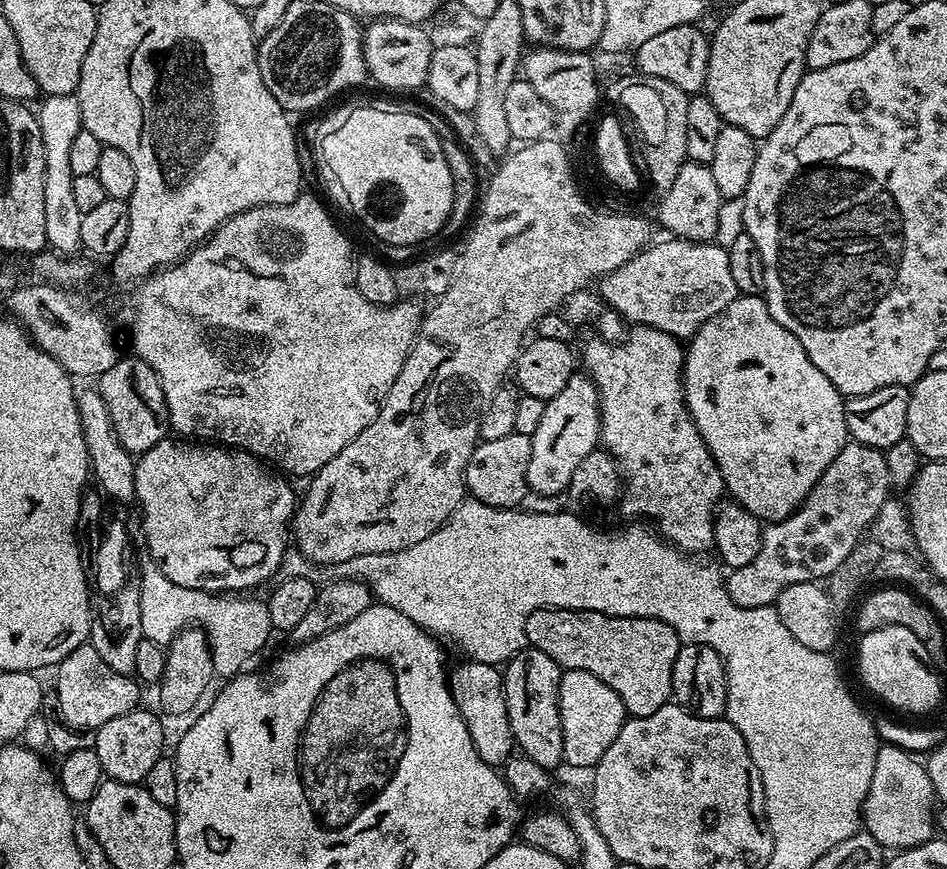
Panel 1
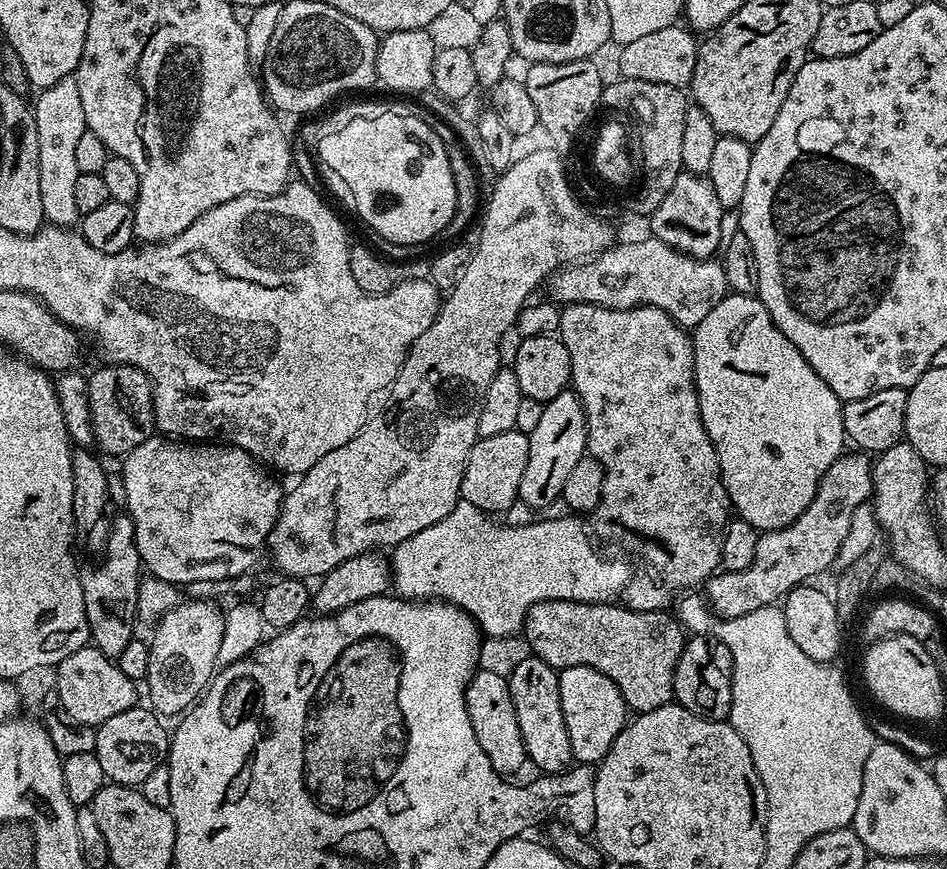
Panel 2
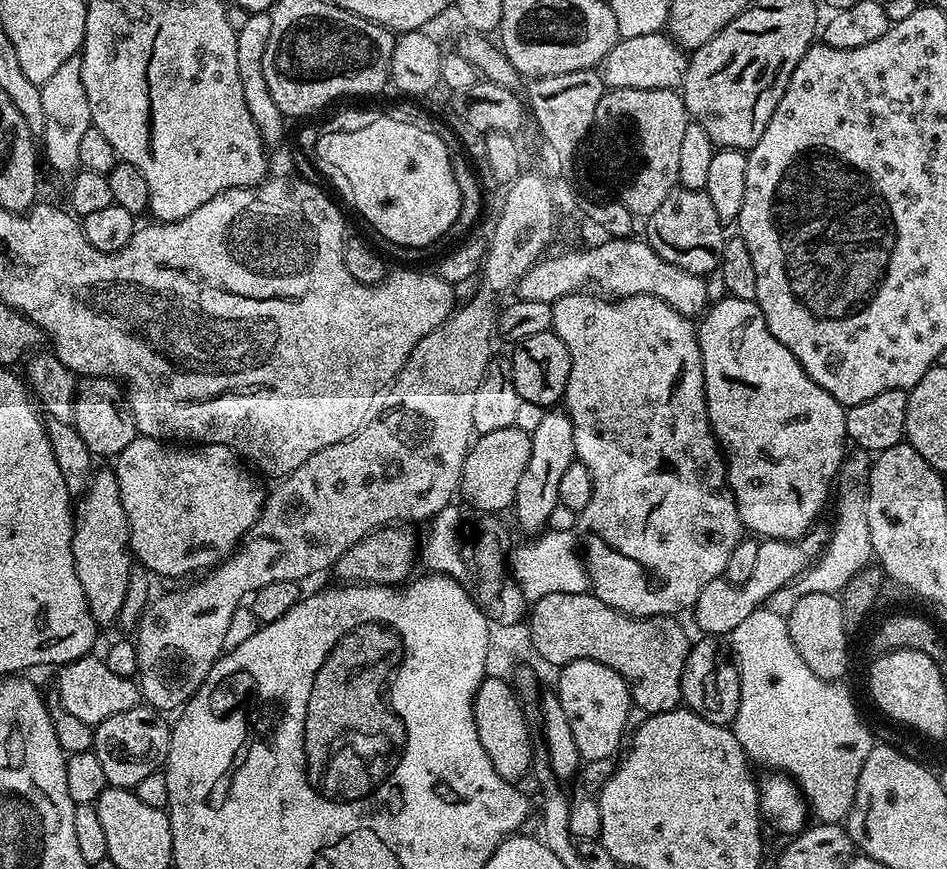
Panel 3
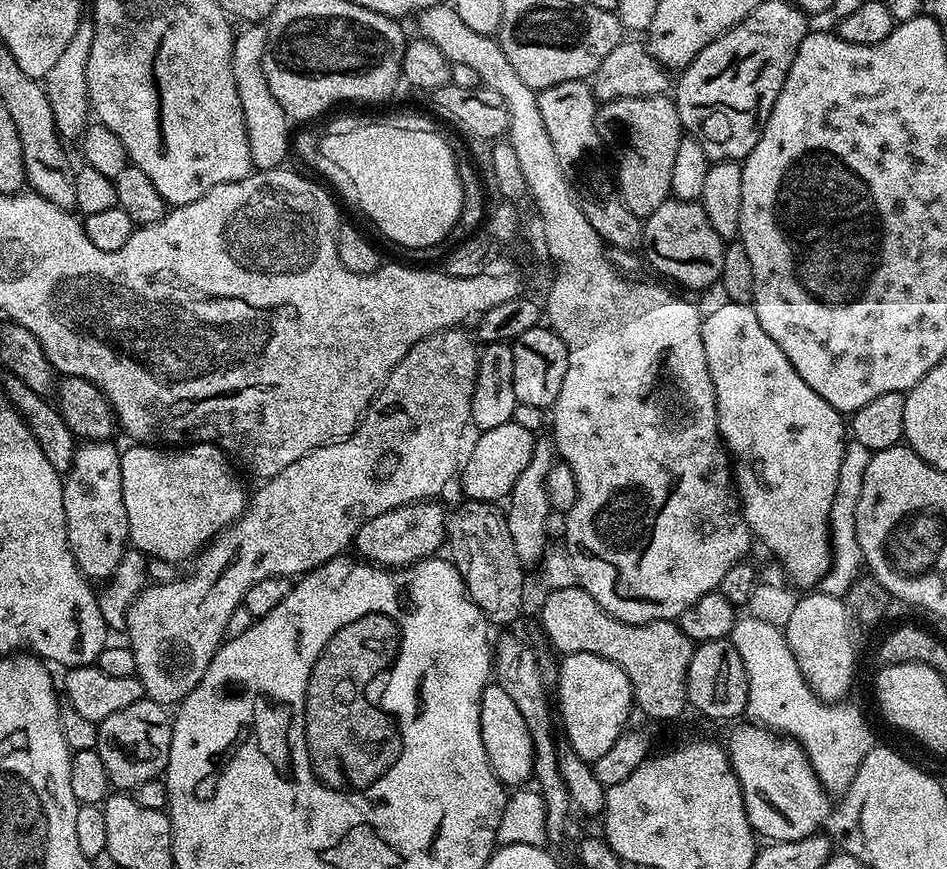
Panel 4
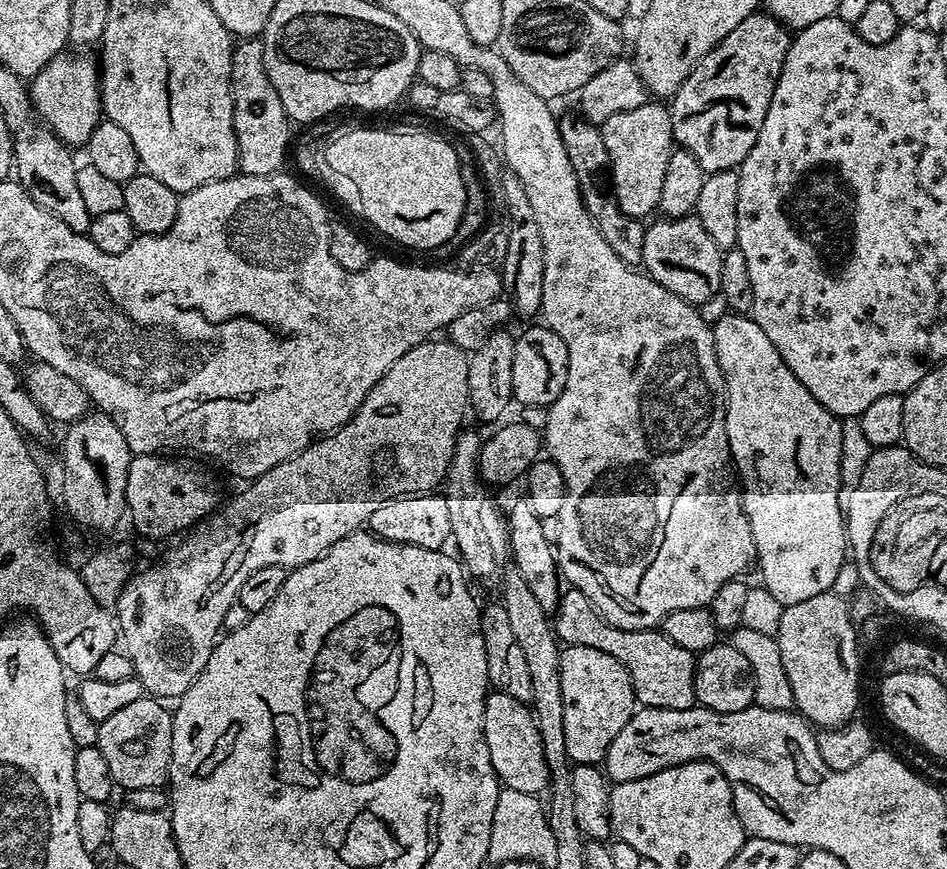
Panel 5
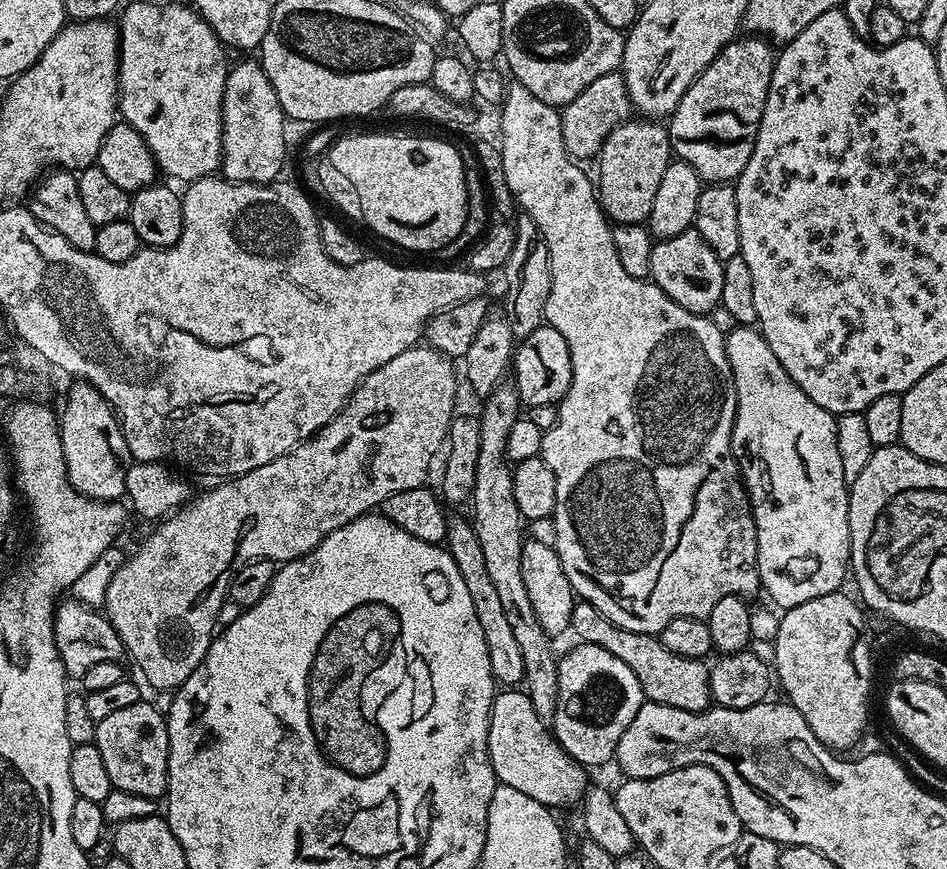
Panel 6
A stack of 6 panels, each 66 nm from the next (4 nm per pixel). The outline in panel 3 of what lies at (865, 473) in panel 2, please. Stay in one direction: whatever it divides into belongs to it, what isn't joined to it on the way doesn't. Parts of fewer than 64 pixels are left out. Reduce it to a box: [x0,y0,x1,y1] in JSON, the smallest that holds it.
[690,530,825,638]

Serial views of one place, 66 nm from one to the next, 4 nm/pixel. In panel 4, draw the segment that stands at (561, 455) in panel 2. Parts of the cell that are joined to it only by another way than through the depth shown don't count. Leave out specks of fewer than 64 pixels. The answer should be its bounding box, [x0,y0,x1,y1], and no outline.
[506,438,558,566]

